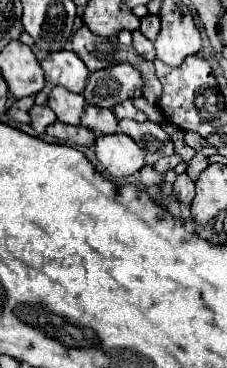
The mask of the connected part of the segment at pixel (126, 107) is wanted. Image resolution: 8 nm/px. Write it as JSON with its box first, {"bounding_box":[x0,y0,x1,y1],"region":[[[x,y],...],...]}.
{"bounding_box":[114,101,146,121],"region":[[[132,101],[116,105],[116,107],[114,107],[114,115],[116,115],[116,119],[128,117],[128,119],[134,119],[134,121],[146,121],[146,115],[144,115],[142,111],[138,111],[138,109],[132,105]]]}

